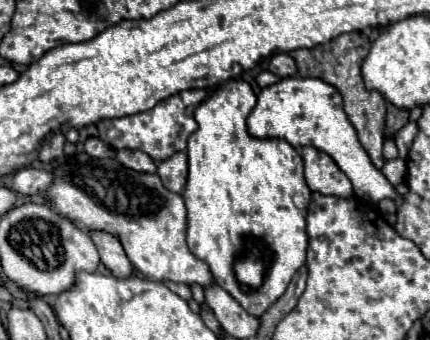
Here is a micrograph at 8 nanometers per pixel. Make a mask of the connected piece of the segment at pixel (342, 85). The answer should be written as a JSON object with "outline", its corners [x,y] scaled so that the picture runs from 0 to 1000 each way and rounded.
{"outline":[[[814,94],[814,100],[795,100],[758,129],[716,141],[716,147],[684,147],[684,176],[693,188],[693,218],[698,224],[730,224],[744,235],[758,235],[763,247],[772,247],[800,294],[800,324],[809,335],[809,353],[819,359],[819,371],[833,388],[833,406],[847,429],[847,441],[856,447],[865,482],[874,494],[888,494],[893,465],[888,465],[888,424],[893,424],[893,353],[898,353],[898,294],[870,271],[870,265],[851,265],[847,241],[842,241],[842,182],[860,153],[860,118],[847,94]]]}

